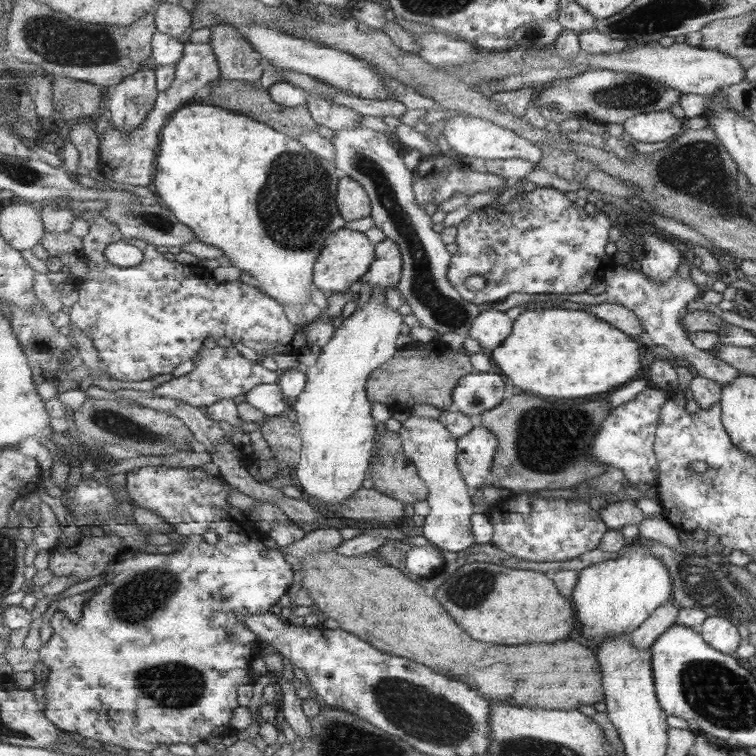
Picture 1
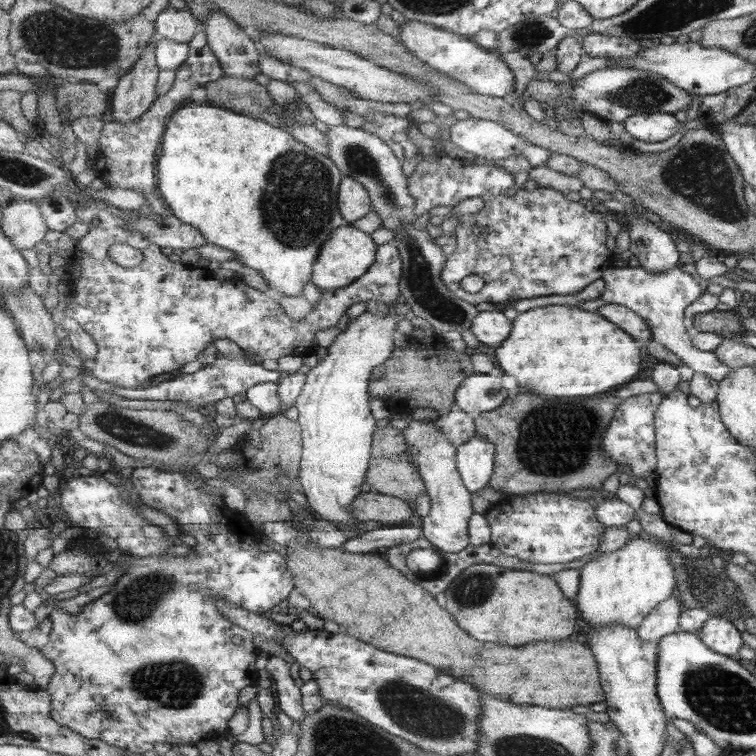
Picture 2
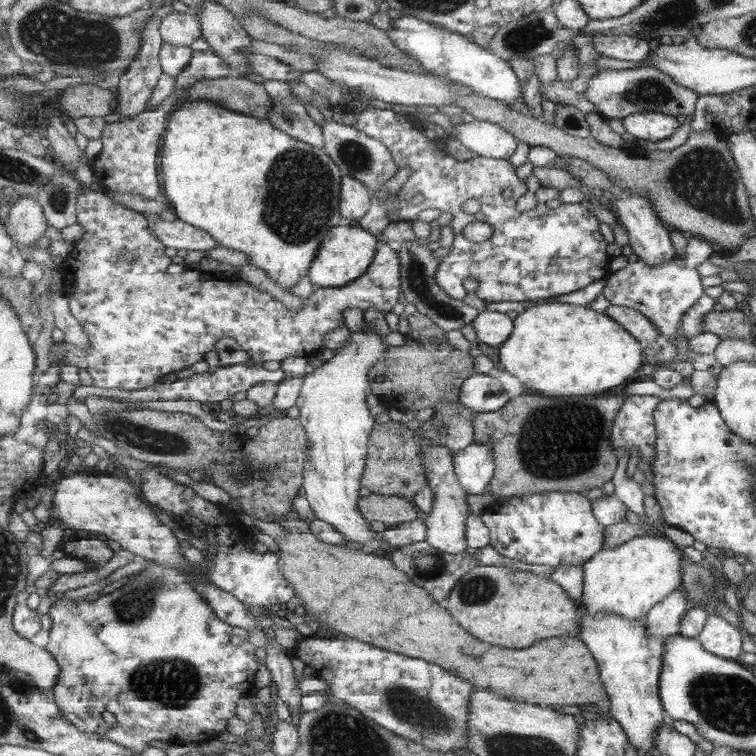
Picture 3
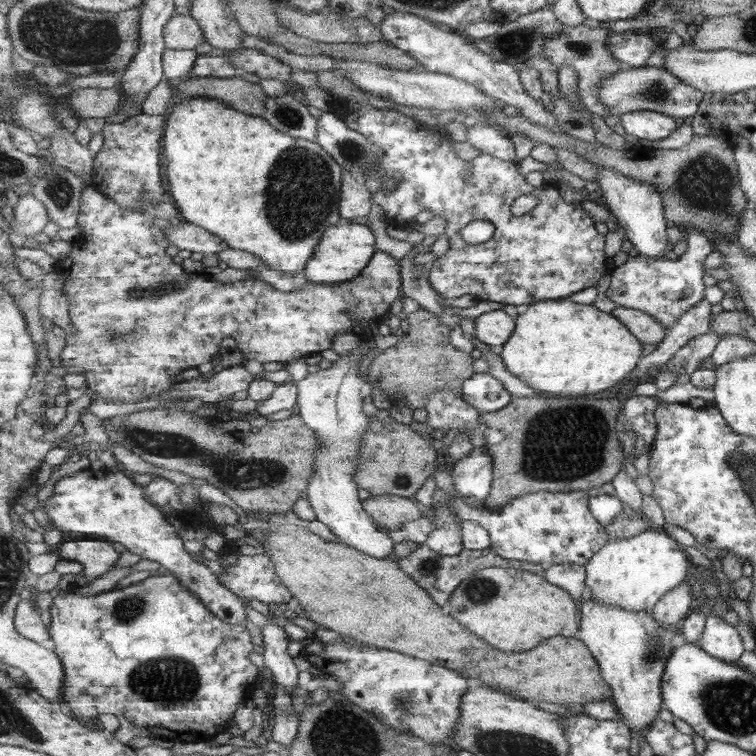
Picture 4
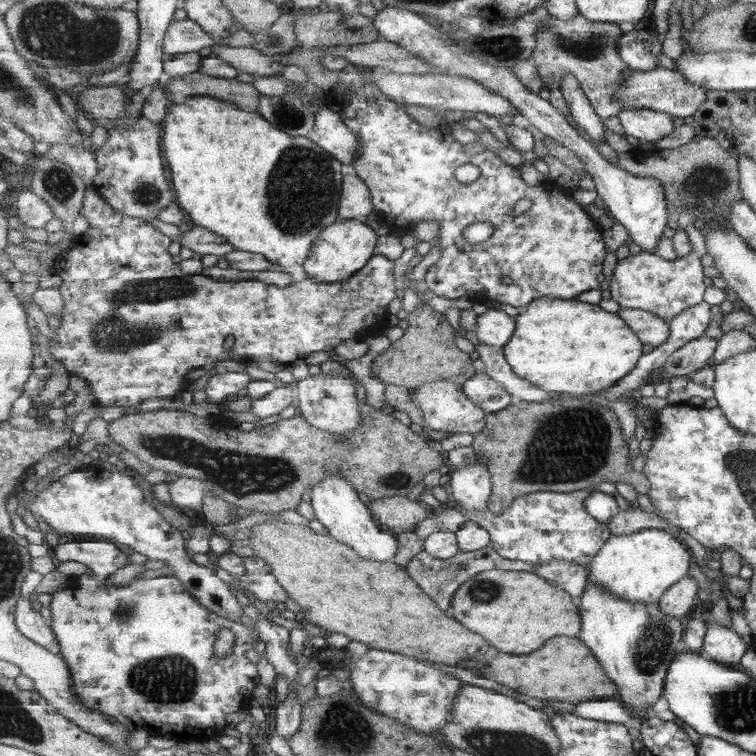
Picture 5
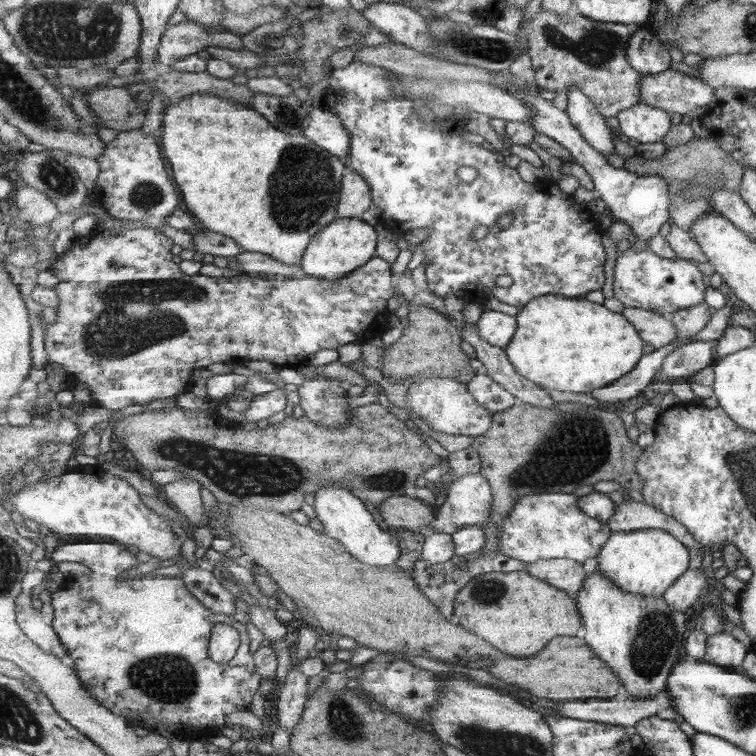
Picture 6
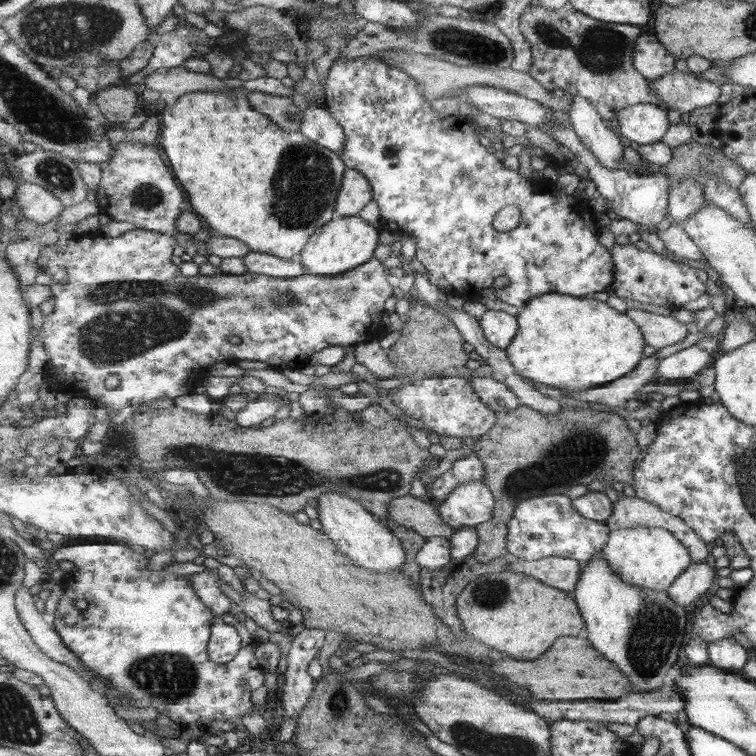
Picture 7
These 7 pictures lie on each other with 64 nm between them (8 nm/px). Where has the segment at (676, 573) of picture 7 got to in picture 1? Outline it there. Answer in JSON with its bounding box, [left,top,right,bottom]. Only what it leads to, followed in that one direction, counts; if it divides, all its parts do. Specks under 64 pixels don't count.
[571,545,673,651]

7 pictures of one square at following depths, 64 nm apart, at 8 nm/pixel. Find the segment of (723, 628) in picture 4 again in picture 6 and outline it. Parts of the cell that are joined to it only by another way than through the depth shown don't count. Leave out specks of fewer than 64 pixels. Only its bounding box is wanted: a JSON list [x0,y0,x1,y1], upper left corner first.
[706,632,752,670]

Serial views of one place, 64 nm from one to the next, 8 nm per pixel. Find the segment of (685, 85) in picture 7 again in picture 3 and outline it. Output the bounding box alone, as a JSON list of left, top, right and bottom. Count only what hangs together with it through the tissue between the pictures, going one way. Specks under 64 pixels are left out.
[585,65,701,119]

